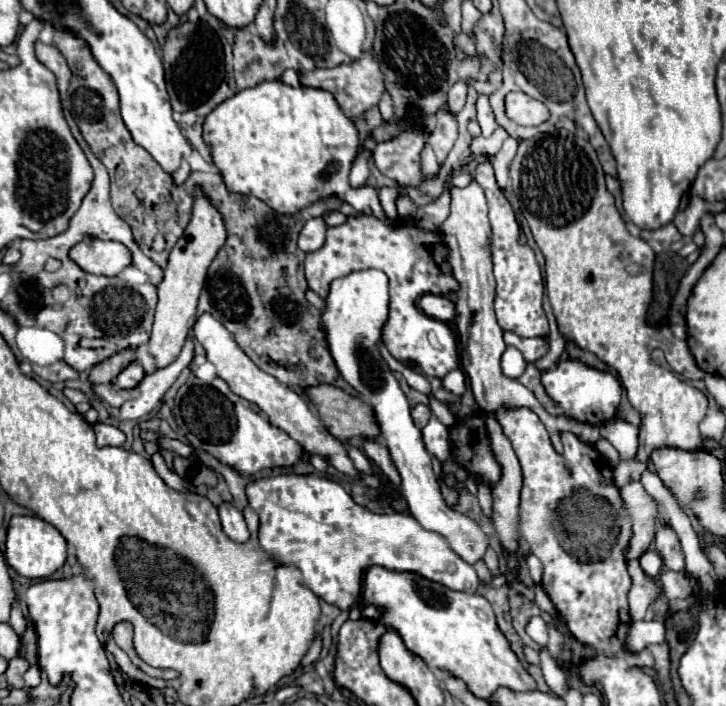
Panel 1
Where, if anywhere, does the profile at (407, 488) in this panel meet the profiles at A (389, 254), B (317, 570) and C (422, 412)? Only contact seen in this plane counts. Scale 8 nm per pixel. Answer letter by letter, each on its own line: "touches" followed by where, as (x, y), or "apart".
A: touches (388, 287)
B: touches (442, 537)
C: touches (413, 419)

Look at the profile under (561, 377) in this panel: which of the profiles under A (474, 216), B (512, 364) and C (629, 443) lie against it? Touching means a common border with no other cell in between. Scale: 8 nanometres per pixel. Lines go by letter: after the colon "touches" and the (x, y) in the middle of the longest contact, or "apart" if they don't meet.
A: touches (580, 420)
B: apart
C: touches (606, 420)

